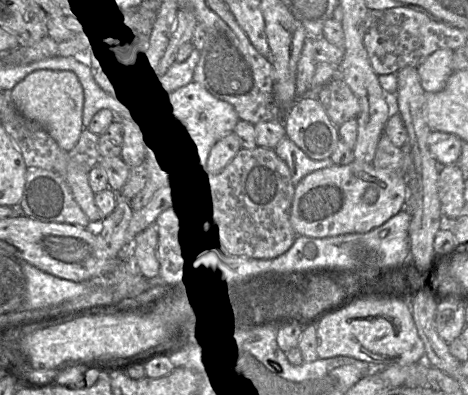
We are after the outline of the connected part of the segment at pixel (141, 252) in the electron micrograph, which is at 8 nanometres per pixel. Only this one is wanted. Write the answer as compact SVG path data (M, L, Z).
M153 223L139 233L133 242L133 255L143 276L153 278L159 275L159 262L156 257L158 226Z

